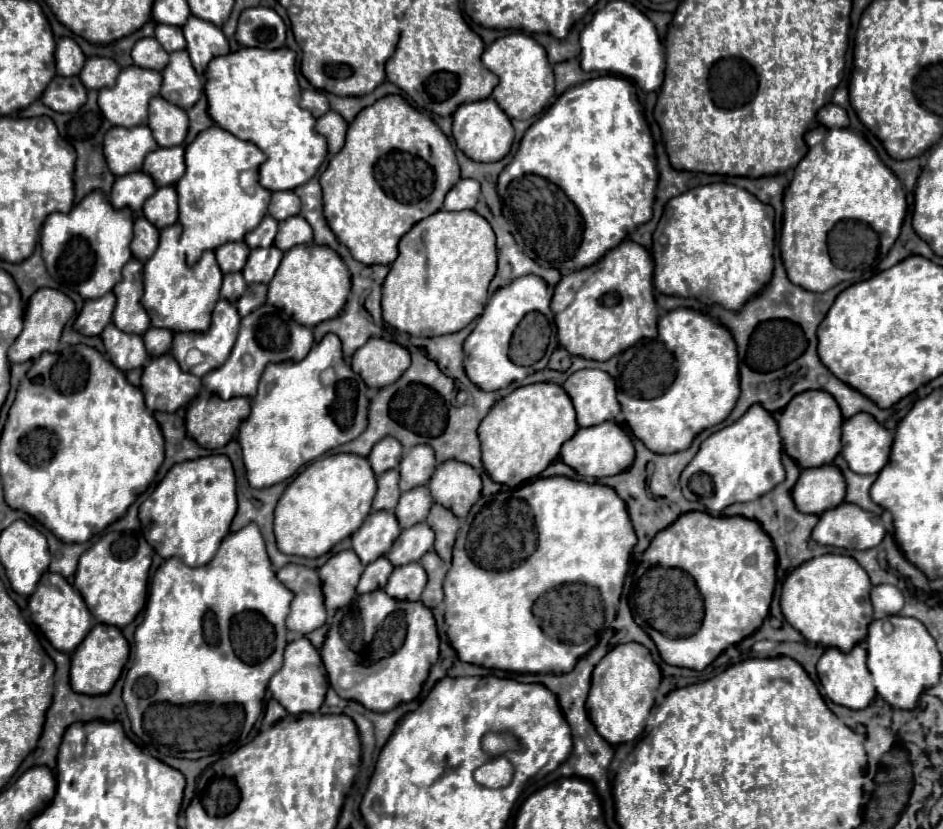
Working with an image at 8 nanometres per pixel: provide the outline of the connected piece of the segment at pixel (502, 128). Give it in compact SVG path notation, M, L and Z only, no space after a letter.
M487 98L471 104L461 104L457 108L457 112L453 114L453 138L457 148L465 152L465 156L469 156L471 160L497 162L509 154L515 134L509 116L495 104L493 98Z

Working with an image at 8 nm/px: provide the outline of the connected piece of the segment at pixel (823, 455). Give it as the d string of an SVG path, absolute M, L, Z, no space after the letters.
M823 390L801 392L791 400L791 404L787 404L777 420L783 450L801 468L815 468L835 460L835 456L841 452L841 424L843 416L839 404L835 404L835 398Z

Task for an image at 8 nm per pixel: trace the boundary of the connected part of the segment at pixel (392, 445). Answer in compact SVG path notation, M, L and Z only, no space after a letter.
M387 436L379 444L375 444L375 448L371 450L371 456L367 456L367 460L369 460L373 472L379 476L379 474L399 466L401 452L403 452L403 446L395 438Z

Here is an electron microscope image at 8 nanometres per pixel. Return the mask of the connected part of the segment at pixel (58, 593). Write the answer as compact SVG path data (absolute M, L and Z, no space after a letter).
M45 572L41 576L35 594L29 598L29 612L31 612L31 622L47 636L53 648L63 654L73 654L93 626L91 622L93 618L87 606L83 604L79 592L75 592L75 588L61 574L53 574L53 572Z

